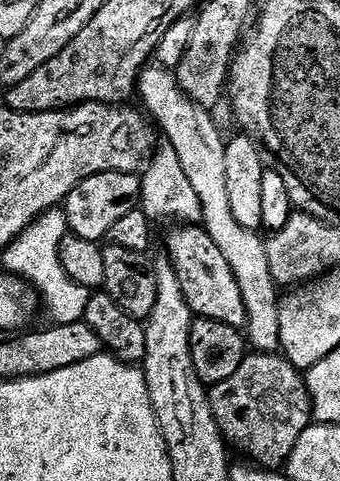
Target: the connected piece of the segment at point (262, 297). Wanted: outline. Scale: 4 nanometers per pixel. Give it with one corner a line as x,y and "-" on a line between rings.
147,65
140,71
137,95
138,98
143,98
142,106
146,114
157,124
162,138
171,143
173,149
177,149
177,157
185,168
185,174
188,175
197,198
201,201
203,213
201,226
209,233
209,237
213,237
217,249
221,249
225,261
229,261
229,269
233,269
233,277
237,277
237,285
241,285
241,297
247,309
245,338
248,344
255,351
278,352
281,341
281,321
279,320
281,291
275,286
273,273
269,273
269,257
264,236
259,231
245,229
245,225
240,225
233,217
225,178
227,143
219,132
214,117
211,116
214,114
208,108
194,103
179,88
179,82
174,74
168,68
158,65

